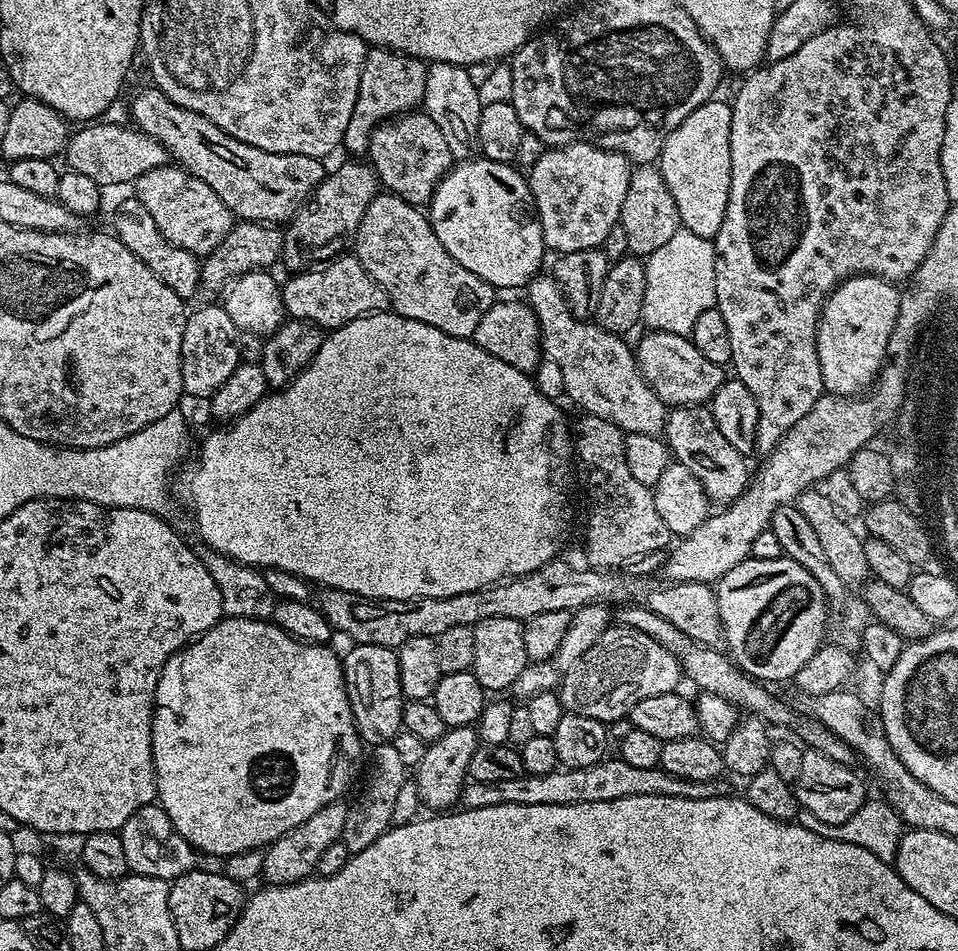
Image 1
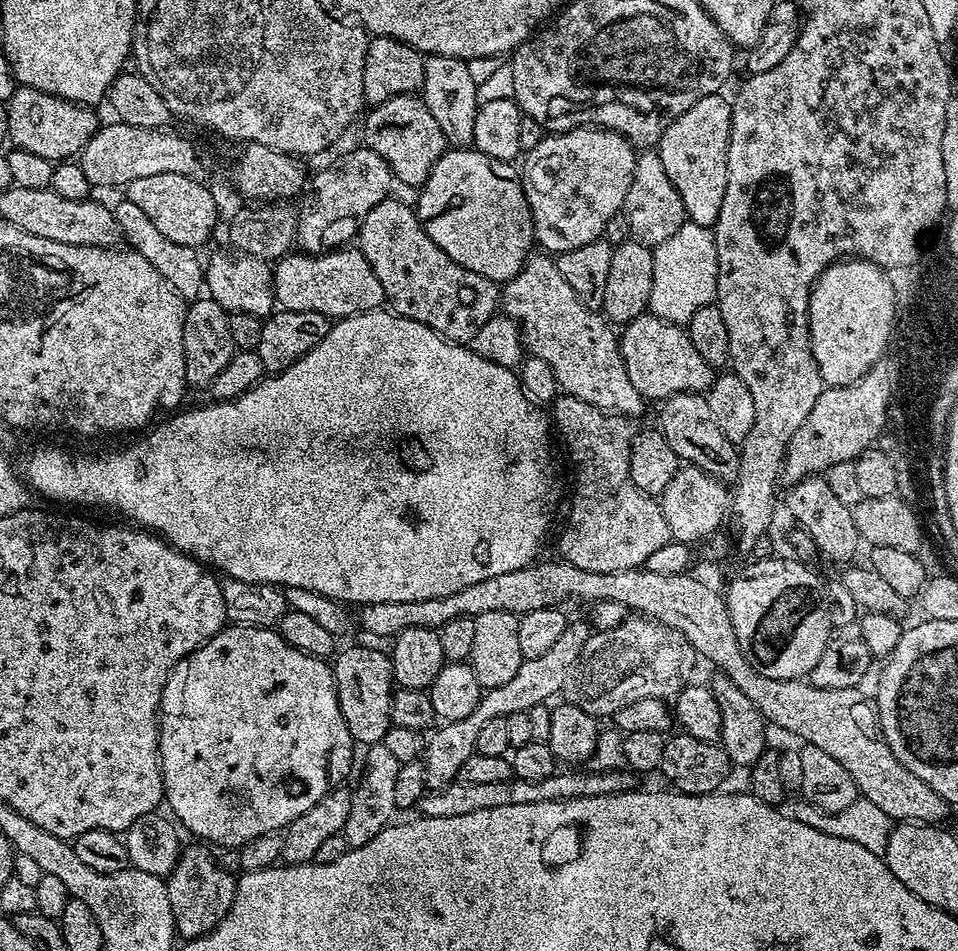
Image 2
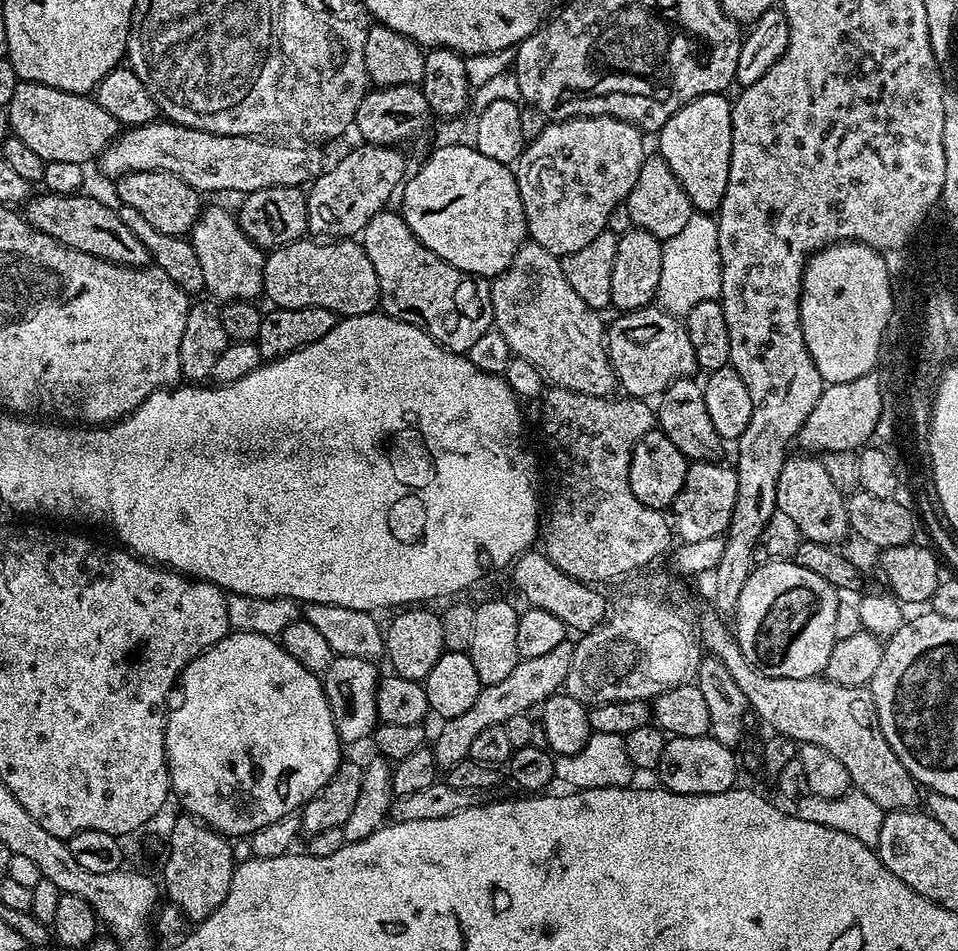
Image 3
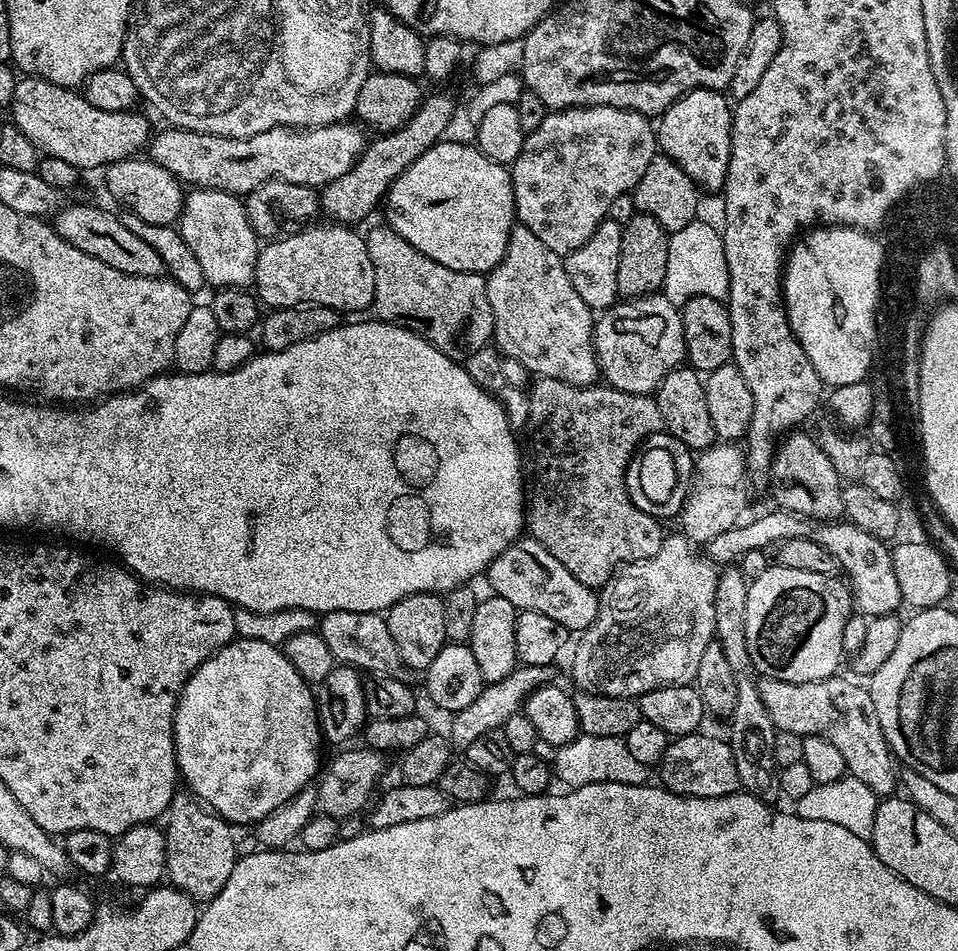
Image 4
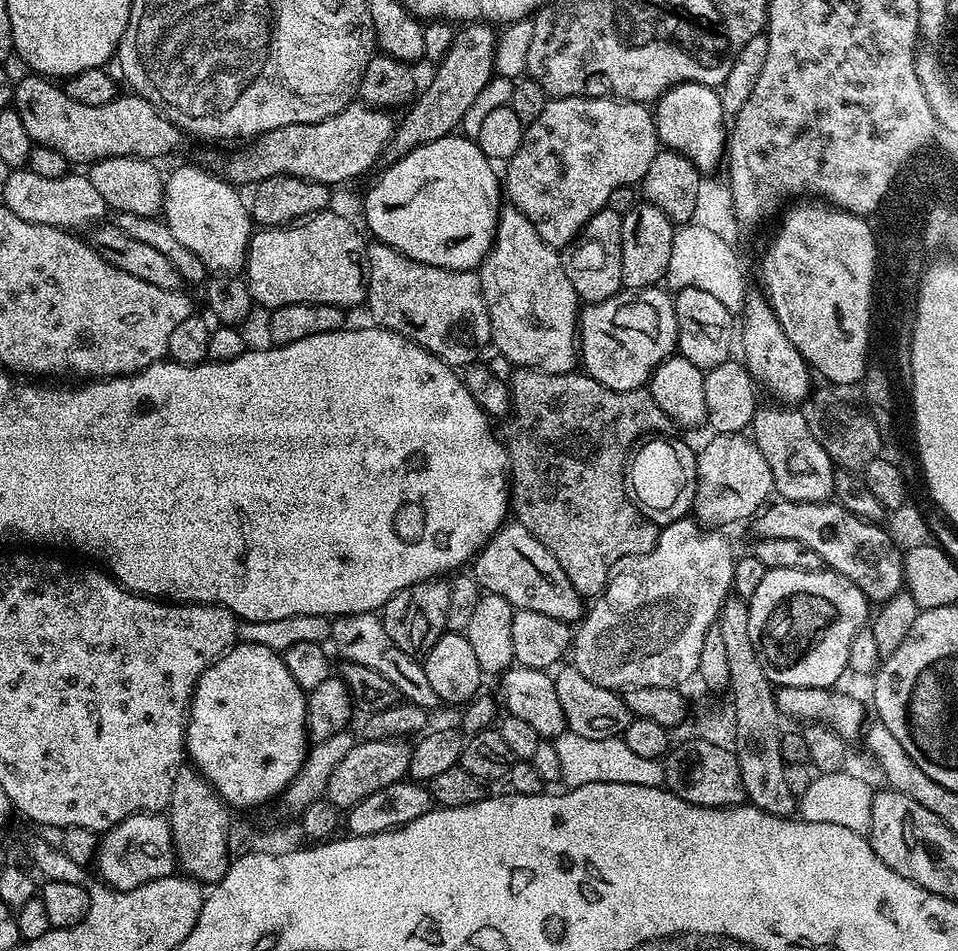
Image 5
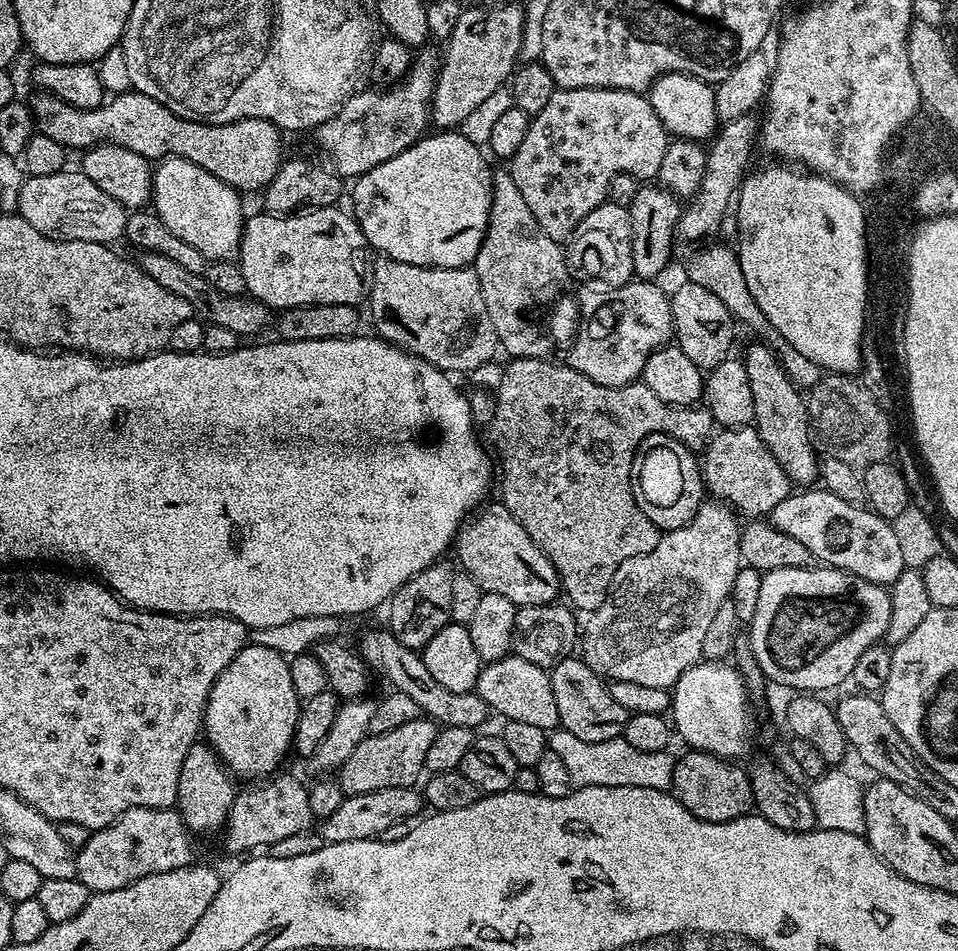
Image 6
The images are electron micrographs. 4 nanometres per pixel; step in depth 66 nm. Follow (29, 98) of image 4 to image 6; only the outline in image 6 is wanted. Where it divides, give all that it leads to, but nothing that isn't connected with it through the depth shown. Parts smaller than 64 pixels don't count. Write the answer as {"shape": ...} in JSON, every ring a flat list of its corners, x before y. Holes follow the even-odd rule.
{"shape":[[135,90,113,95,98,108,75,108,48,92,37,91,35,95,30,100,35,127,66,150,117,144,126,150,134,150,134,154,149,162,177,156,202,166,202,170,214,174,214,178,226,182,241,194,259,193,267,188,286,156,280,145,281,129,262,118,246,118,229,124,203,124,182,118,162,102,154,102,154,98]]}

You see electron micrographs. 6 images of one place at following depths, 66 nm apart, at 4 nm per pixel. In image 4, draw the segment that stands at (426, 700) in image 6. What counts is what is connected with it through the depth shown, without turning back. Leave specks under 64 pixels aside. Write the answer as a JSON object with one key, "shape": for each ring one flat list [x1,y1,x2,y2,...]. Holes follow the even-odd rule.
{"shape":[[358,610,326,612,319,617,318,631,326,646,330,646,330,654,341,665,355,668,373,677,397,676,399,680,407,681,413,679,414,673,402,662,398,646,394,646,394,638,390,638,387,619,381,613]]}

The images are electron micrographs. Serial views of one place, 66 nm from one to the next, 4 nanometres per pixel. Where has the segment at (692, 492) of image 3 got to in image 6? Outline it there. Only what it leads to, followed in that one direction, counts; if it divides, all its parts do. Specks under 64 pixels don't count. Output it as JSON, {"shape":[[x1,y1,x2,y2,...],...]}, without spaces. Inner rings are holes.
{"shape":[[755,427,725,428,717,431,707,441,703,452,702,471,707,491,715,499,738,510,741,517,767,517,774,510,774,506,778,506,778,502,782,502,782,498,786,498,793,491,794,485,785,474,783,464,779,464,774,454,770,454]]}

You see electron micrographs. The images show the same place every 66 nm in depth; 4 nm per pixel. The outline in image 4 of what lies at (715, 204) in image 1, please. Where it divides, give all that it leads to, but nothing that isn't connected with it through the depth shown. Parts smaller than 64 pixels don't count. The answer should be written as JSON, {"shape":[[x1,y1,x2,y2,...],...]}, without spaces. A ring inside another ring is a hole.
{"shape":[[695,88,680,96,658,117,656,139,663,155,669,156,691,178,697,189,719,193,728,177,732,145,733,105,723,91]]}

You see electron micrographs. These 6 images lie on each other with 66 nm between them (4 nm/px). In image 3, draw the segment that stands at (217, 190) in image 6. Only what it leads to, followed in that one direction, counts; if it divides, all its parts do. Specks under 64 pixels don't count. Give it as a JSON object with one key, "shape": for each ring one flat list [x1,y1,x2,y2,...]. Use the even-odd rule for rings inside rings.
{"shape":[[205,207,192,227,190,239,194,254,198,254,198,266,202,266,202,278,209,297,220,302,255,301,256,295,259,297,263,293,265,249,242,234,240,224,231,211]]}

